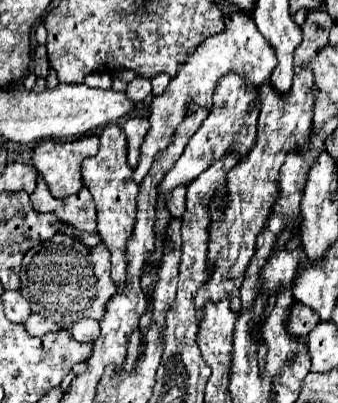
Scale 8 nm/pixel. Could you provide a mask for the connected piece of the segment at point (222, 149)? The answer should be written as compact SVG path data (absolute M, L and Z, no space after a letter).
M228 73L220 79L218 87L216 87L216 93L214 93L214 105L212 105L212 111L208 115L208 119L202 123L202 127L190 137L182 157L176 161L176 165L166 173L162 185L160 185L160 199L158 199L158 221L156 221L156 231L158 231L158 249L156 253L152 255L152 267L146 269L144 277L142 277L142 287L146 289L146 295L152 295L154 291L154 285L156 285L156 267L160 263L160 253L162 253L162 247L166 245L166 237L162 235L166 223L170 221L170 215L164 207L164 195L168 195L168 191L172 191L172 187L178 187L182 183L190 183L194 181L202 171L206 171L206 167L210 167L216 159L228 155L230 151L238 151L240 157L244 157L252 145L254 145L254 139L256 139L256 119L258 119L258 93L256 93L256 87L254 85L248 85L240 75L236 73Z

